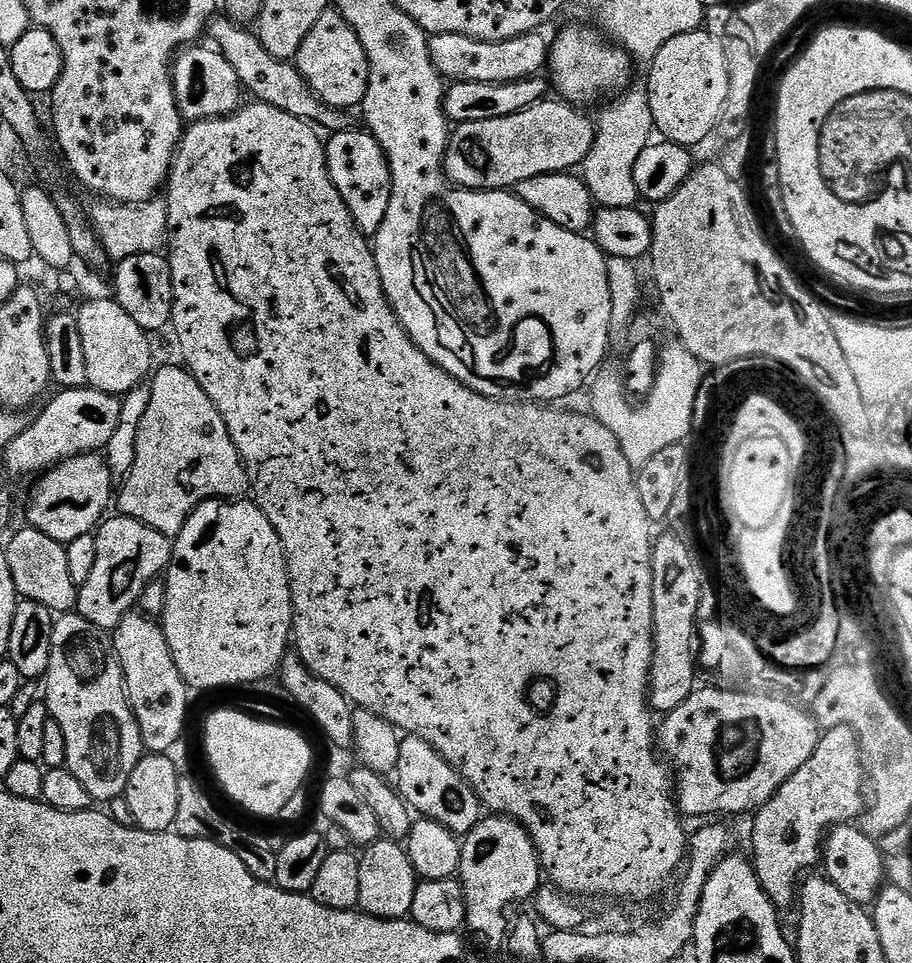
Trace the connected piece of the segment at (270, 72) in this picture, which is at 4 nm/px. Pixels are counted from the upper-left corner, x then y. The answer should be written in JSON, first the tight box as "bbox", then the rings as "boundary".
{"bbox":[206,14,349,133],"boundary":[[[220,14],[209,23],[206,29],[206,36],[215,47],[224,55],[226,62],[234,66],[234,71],[238,73],[241,85],[253,92],[255,99],[262,104],[269,104],[286,114],[294,114],[294,118],[306,120],[309,124],[325,133],[343,132],[349,127],[349,113],[343,108],[335,108],[322,98],[306,82],[306,78],[296,67],[295,63],[287,60],[274,58],[266,46],[262,46],[259,36],[255,31],[248,32],[243,23],[237,22],[227,14]]]}

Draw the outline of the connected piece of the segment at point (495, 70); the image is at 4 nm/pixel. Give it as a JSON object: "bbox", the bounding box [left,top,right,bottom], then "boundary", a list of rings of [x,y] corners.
{"bbox":[428,31,550,84],"boundary":[[[538,31],[502,42],[482,42],[462,34],[438,34],[429,39],[428,45],[430,58],[445,81],[505,84],[540,76],[548,68],[550,40],[544,35],[543,31]]]}

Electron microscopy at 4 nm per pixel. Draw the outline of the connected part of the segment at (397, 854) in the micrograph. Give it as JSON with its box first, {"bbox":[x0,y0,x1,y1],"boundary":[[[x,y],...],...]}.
{"bbox":[358,838,418,920],"boundary":[[[381,838],[367,845],[360,856],[358,875],[359,911],[365,916],[383,920],[402,920],[411,917],[418,877],[408,857],[407,847],[403,843]]]}

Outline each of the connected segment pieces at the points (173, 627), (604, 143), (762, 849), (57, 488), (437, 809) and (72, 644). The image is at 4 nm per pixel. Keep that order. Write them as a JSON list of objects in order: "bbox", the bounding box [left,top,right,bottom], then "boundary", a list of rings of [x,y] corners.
[{"bbox":[162,498,294,689],"boundary":[[[233,498],[230,500],[207,500],[199,504],[188,515],[182,530],[172,540],[172,557],[168,563],[164,585],[166,586],[166,606],[162,617],[162,627],[166,634],[166,642],[170,646],[170,654],[174,658],[174,666],[178,666],[178,674],[182,674],[189,689],[236,688],[239,684],[253,686],[260,680],[269,679],[279,669],[285,656],[290,652],[290,645],[293,643],[294,637],[292,634],[292,591],[288,577],[288,563],[286,562],[286,554],[282,550],[282,542],[278,538],[278,530],[274,530],[270,518],[266,518],[259,503],[248,498]]]},{"bbox":[582,87,656,208],"boundary":[[[629,87],[619,98],[603,105],[605,108],[600,114],[600,120],[598,116],[596,141],[582,165],[584,185],[600,208],[635,208],[642,200],[635,185],[634,166],[642,150],[653,143],[656,123],[654,114],[650,114],[647,91],[643,87],[636,87]]]},{"bbox":[750,723,866,906],"boundary":[[[837,723],[832,727],[836,728],[830,729],[829,732],[827,730],[821,735],[817,749],[810,755],[810,760],[797,770],[776,791],[776,796],[762,805],[754,816],[756,821],[752,824],[750,856],[756,865],[756,873],[766,894],[777,906],[788,904],[791,900],[793,903],[798,892],[798,881],[805,874],[811,873],[815,869],[812,868],[815,864],[817,867],[821,863],[826,833],[837,824],[859,821],[866,811],[866,761],[864,751],[860,748],[860,735],[848,724]]]},{"bbox":[35,454,114,546],"boundary":[[[89,454],[87,456],[75,456],[69,460],[63,460],[55,464],[39,477],[40,489],[36,492],[36,520],[35,527],[42,530],[42,534],[50,534],[58,542],[67,546],[74,538],[82,538],[82,534],[92,532],[105,519],[109,511],[108,503],[114,500],[113,469],[108,469],[108,464],[103,460],[103,455]]]},{"bbox":[394,734,482,838],"boundary":[[[408,734],[401,739],[398,766],[394,773],[394,787],[417,817],[438,822],[446,826],[446,830],[461,838],[467,836],[470,830],[474,830],[474,826],[478,826],[482,818],[482,805],[478,794],[469,786],[462,773],[454,766],[450,766],[450,762],[446,762],[446,758],[442,758],[442,754],[438,754],[438,750],[434,750],[434,746],[430,746],[430,742],[426,742],[421,736]]]},{"bbox":[42,611,145,802],"boundary":[[[79,611],[66,612],[57,615],[54,619],[54,638],[50,646],[50,666],[48,672],[42,677],[42,700],[48,706],[49,717],[56,720],[58,726],[62,726],[62,734],[66,737],[66,758],[68,759],[66,767],[74,774],[74,778],[78,778],[78,782],[82,782],[82,786],[86,786],[86,790],[90,790],[93,801],[105,800],[105,802],[111,802],[121,799],[126,786],[130,782],[130,774],[134,774],[134,766],[138,766],[140,757],[145,755],[144,743],[140,737],[138,722],[134,718],[132,708],[128,705],[128,695],[124,693],[124,675],[112,645],[112,637],[105,629],[94,626],[94,622],[90,622],[85,616],[80,615]]]}]

